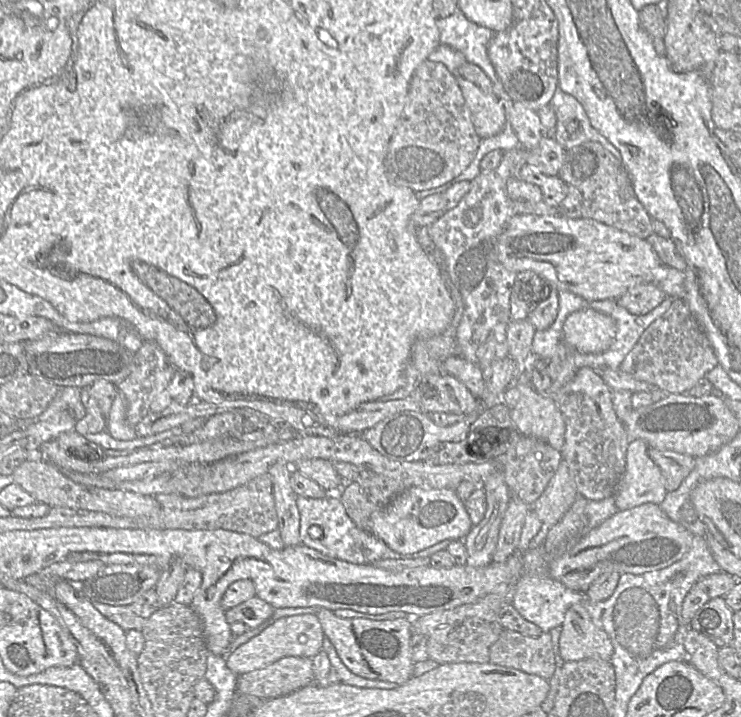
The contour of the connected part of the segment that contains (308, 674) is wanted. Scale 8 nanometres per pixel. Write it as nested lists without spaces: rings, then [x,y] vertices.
[[[286,657],[236,680],[236,693],[262,700],[291,694],[314,682],[312,658]]]

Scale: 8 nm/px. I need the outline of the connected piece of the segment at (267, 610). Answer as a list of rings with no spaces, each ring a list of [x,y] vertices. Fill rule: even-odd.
[[[259,597],[253,598],[225,611],[225,618],[230,625],[234,636],[240,636],[252,629],[264,625],[266,628],[270,623],[275,609]]]

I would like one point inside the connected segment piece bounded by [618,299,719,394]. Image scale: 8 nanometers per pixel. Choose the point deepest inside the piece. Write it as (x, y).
(673, 353)

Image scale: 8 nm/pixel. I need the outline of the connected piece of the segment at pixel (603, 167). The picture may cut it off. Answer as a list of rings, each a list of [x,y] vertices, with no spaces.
[[[585,142],[567,151],[565,161],[560,169],[559,177],[568,185],[577,188],[582,195],[581,218],[592,219],[605,225],[617,228],[641,239],[647,239],[654,233],[652,218],[638,200],[632,181],[620,157],[605,149],[598,142]]]

